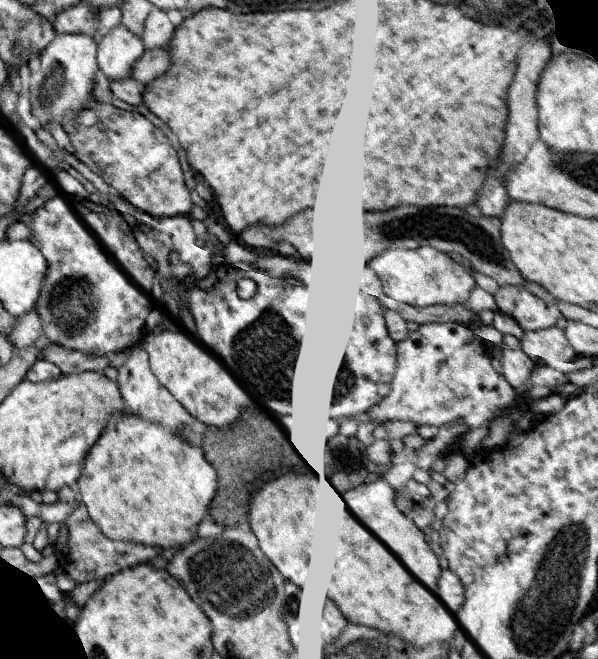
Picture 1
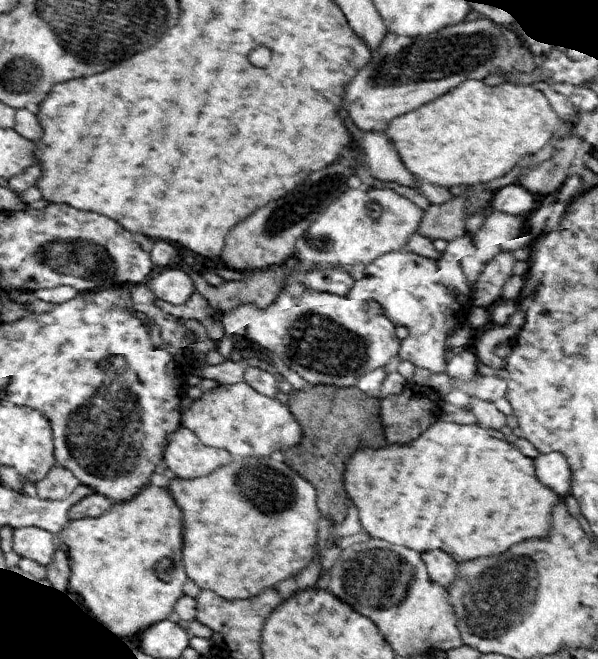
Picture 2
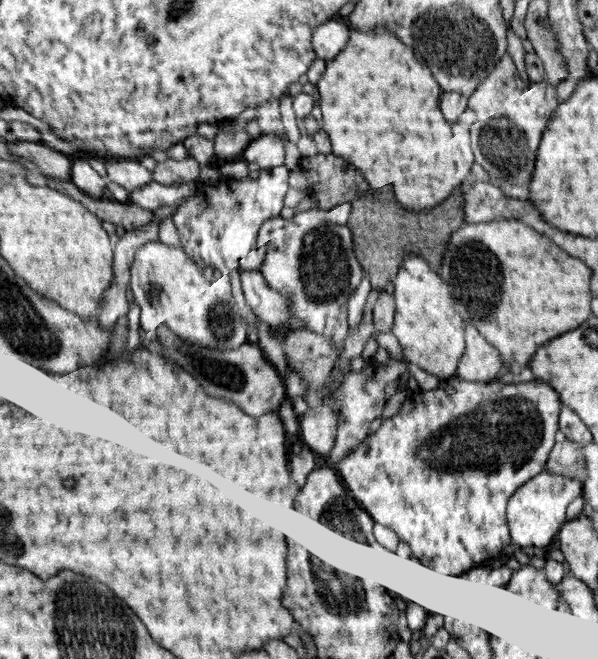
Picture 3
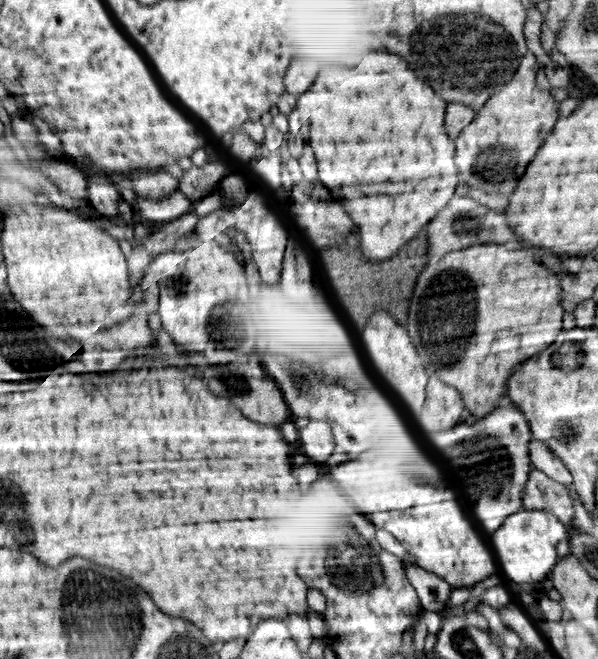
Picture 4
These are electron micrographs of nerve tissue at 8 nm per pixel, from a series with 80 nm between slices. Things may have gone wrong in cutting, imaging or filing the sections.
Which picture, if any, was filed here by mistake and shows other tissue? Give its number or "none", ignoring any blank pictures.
none

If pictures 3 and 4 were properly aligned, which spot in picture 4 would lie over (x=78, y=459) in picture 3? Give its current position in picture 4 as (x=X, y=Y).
(x=88, y=433)

